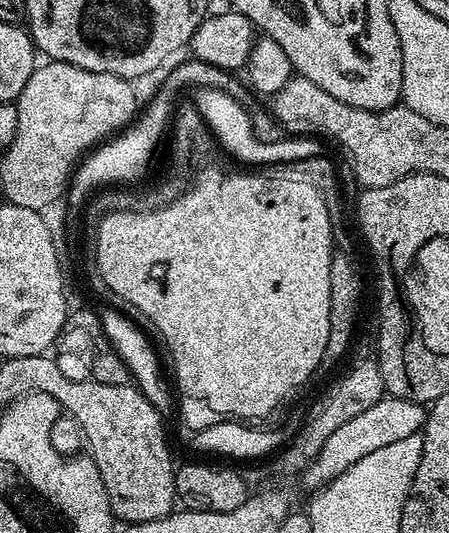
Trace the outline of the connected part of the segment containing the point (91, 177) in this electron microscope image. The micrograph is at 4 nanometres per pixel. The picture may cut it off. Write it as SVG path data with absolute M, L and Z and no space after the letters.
M193 59L178 64L163 81L156 95L150 103L139 112L139 115L126 127L119 135L99 145L90 151L77 164L76 170L69 182L69 188L66 192L68 199L68 209L64 221L64 243L66 246L72 246L77 240L80 241L83 234L81 217L85 212L88 203L88 196L95 194L98 190L122 185L138 180L150 165L150 161L157 149L163 135L169 130L175 109L178 105L180 94L184 88L190 87L198 82L205 84L207 77L217 74L218 69L210 66L209 63L198 62Z

